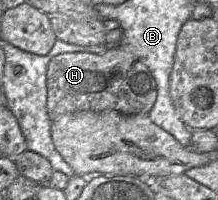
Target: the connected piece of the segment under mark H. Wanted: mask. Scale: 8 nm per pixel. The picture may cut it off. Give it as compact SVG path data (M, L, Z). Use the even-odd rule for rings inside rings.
M120 47L110 48L103 54L63 53L53 57L47 68L47 112L53 122L59 116L78 111L101 112L116 110L124 115L145 115L157 98L157 85L148 67L141 59Z

